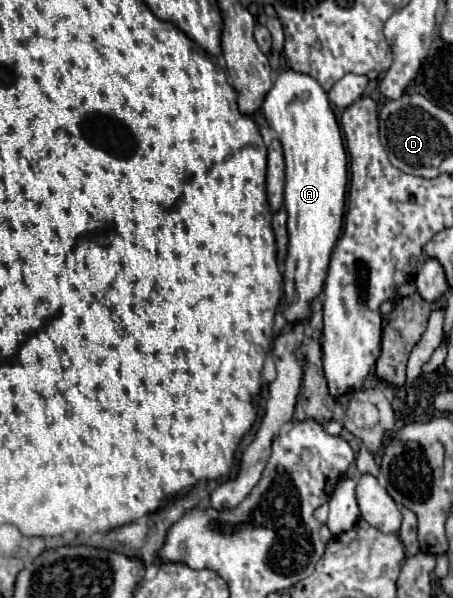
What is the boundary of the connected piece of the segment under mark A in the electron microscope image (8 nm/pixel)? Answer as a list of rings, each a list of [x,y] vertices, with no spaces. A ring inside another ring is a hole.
[[[282,69],[268,91],[264,103],[262,103],[264,117],[268,125],[278,133],[278,139],[284,149],[286,159],[286,189],[284,189],[284,207],[288,211],[288,259],[286,259],[286,271],[284,271],[284,291],[286,291],[286,321],[306,321],[312,315],[312,301],[322,291],[326,269],[330,261],[332,247],[340,235],[342,229],[342,217],[344,217],[346,203],[346,183],[348,183],[348,159],[344,141],[340,135],[338,121],[334,117],[334,111],[330,107],[326,91],[318,85],[316,79],[312,79],[306,73],[298,73],[292,69]],[[308,93],[306,99],[302,95]]]

